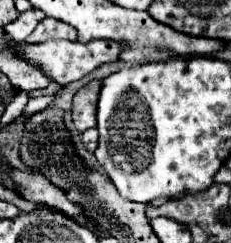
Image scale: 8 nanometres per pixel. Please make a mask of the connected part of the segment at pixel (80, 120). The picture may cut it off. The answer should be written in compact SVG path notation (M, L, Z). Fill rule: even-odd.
M91 81L73 99L73 121L77 131L85 131L97 125L97 101L103 81Z

